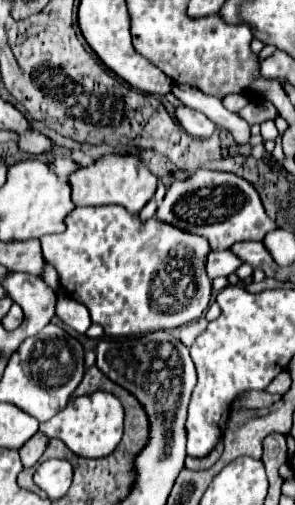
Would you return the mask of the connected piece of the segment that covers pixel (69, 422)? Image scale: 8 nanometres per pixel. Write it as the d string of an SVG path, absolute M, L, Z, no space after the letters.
M96 391L94 395L76 397L56 413L50 421L40 425L48 437L62 439L76 455L84 458L100 458L109 455L122 439L122 405L112 393Z

